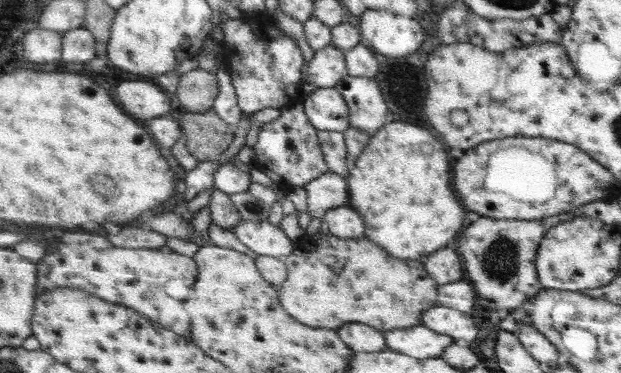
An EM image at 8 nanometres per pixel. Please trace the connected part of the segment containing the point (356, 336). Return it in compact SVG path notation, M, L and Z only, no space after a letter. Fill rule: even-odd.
M343 323L339 329L335 329L335 333L351 351L375 353L387 349L383 333L365 323Z

